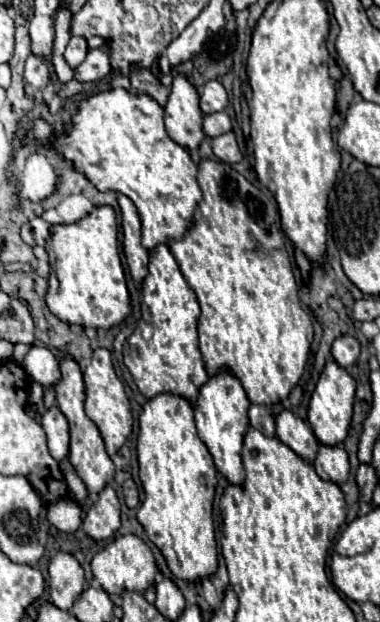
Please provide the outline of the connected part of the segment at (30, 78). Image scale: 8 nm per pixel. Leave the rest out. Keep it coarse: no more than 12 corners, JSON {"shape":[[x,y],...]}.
{"shape":[[30,53],[24,69],[26,93],[36,95],[50,79],[44,57]]}

